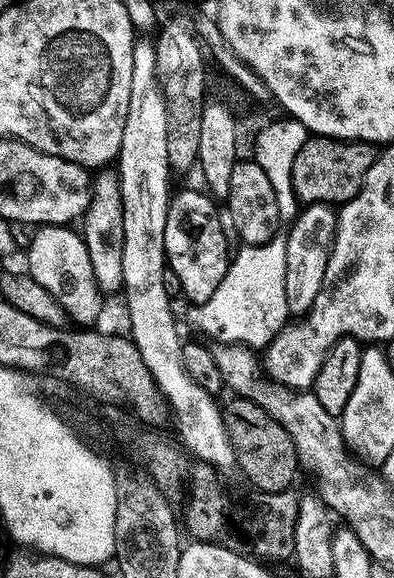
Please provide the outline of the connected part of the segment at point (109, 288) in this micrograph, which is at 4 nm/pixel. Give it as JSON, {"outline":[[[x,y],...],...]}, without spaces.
{"outline":[[[103,167],[93,177],[86,215],[80,220],[80,225],[82,224],[80,235],[86,244],[88,258],[92,258],[92,274],[96,278],[98,288],[104,294],[123,291],[124,210],[122,209],[122,194],[120,192],[121,182],[122,177],[118,175],[117,167]]]}

